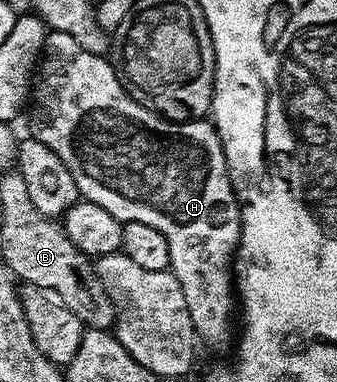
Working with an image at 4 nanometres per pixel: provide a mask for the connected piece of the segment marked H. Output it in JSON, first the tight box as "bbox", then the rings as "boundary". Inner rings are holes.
{"bbox":[27,30,241,350],"boundary":[[[49,30],[45,35],[45,49],[35,71],[35,81],[31,87],[31,105],[27,110],[27,118],[28,114],[28,133],[32,137],[38,138],[43,144],[47,144],[47,148],[51,148],[51,152],[55,152],[55,156],[59,156],[59,160],[63,160],[63,164],[67,164],[77,185],[78,195],[84,201],[99,204],[99,208],[107,208],[107,212],[111,212],[111,216],[115,216],[123,224],[126,222],[151,224],[151,228],[155,228],[155,232],[163,232],[169,249],[169,270],[181,281],[183,296],[187,296],[187,312],[191,312],[193,328],[198,339],[204,345],[206,342],[207,345],[214,346],[217,350],[227,349],[229,341],[231,341],[231,346],[235,338],[234,331],[233,334],[229,331],[232,326],[233,329],[235,326],[235,274],[231,269],[231,263],[234,261],[237,245],[241,239],[241,206],[237,203],[237,194],[233,191],[233,185],[229,179],[225,153],[217,135],[217,127],[213,125],[212,121],[171,122],[169,119],[161,117],[160,114],[143,108],[143,104],[139,104],[123,88],[117,71],[108,57],[87,52],[87,48],[79,48],[79,44],[75,44],[75,40],[71,40],[71,36],[67,36],[67,32],[58,30]]]}

